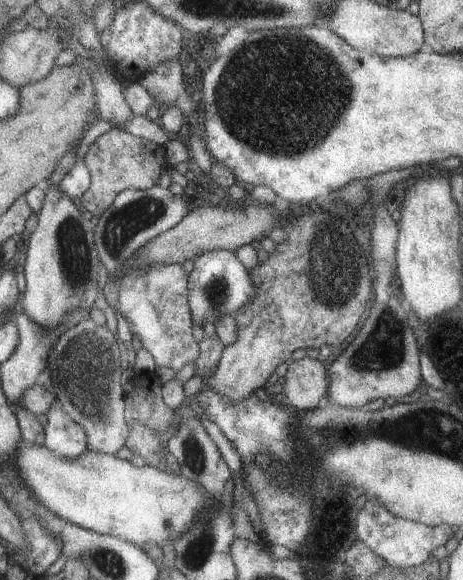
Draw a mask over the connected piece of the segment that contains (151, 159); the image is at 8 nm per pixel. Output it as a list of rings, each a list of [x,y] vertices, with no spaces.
[[[111,126],[91,143],[83,157],[88,169],[90,185],[81,194],[80,208],[88,216],[96,216],[113,201],[113,198],[124,189],[147,189],[158,182],[158,177],[166,170],[164,148],[148,139],[138,138],[126,132],[124,128]]]

